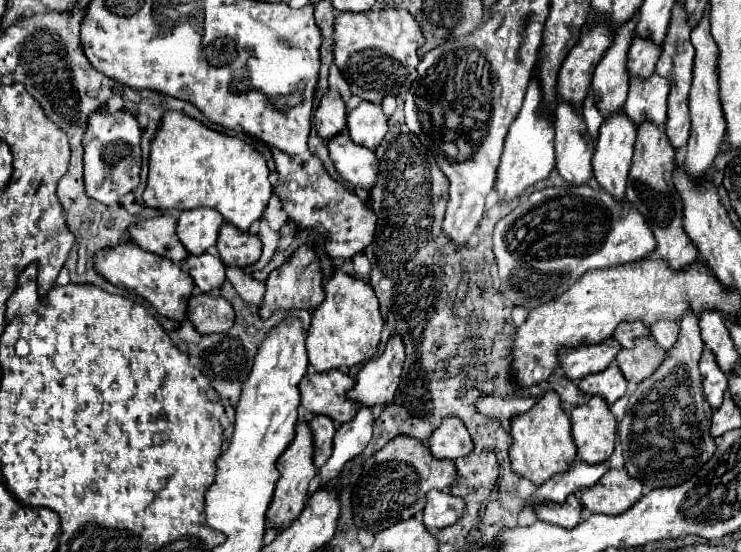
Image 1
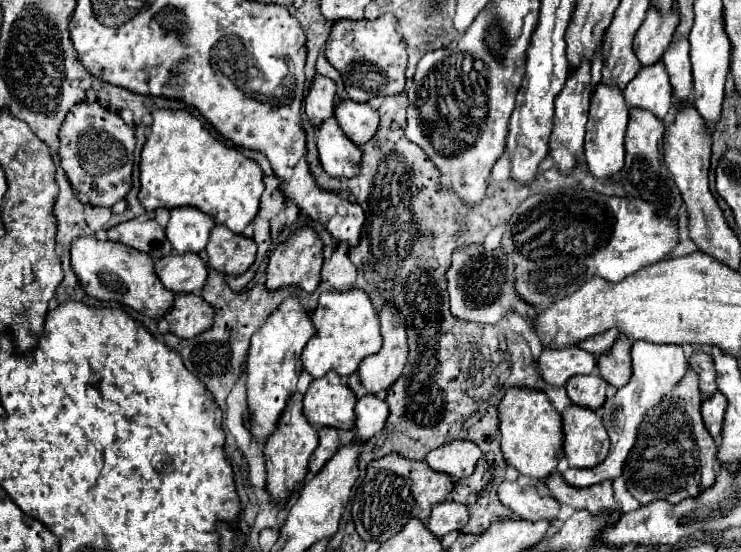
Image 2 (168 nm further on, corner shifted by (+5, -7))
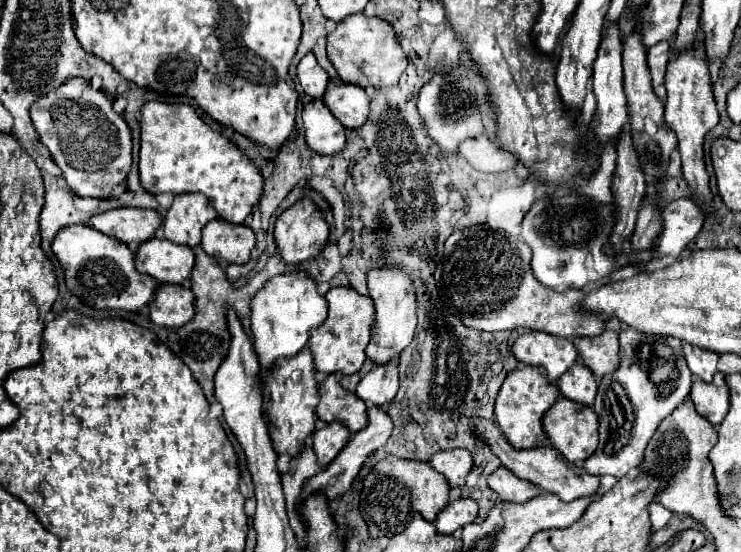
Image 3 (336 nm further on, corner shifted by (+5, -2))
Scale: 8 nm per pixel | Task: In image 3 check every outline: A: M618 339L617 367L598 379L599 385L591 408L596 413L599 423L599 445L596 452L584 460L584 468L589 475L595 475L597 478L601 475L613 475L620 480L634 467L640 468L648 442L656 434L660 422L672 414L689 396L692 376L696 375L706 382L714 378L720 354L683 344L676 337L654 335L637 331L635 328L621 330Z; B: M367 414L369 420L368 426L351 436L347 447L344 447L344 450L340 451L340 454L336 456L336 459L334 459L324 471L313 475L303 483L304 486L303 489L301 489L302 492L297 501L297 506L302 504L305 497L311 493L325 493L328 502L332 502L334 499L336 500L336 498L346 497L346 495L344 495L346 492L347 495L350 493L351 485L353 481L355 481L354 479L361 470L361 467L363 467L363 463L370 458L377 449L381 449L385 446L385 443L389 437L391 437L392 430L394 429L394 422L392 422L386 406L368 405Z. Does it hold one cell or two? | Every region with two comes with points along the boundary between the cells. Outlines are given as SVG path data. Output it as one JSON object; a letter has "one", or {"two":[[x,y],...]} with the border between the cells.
{"A":{"two":[[683,344],[682,351],[687,367],[693,374]]},"B":"one"}

